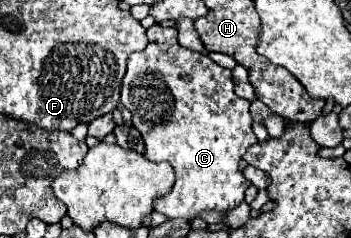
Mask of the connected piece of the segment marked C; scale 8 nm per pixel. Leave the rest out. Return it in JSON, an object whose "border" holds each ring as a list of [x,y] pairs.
{"border":[[[159,24],[147,30],[149,44],[143,52],[135,52],[127,60],[127,72],[121,86],[121,104],[131,110],[133,126],[145,140],[145,158],[151,162],[169,162],[175,170],[175,184],[169,194],[153,202],[153,210],[169,218],[193,220],[205,210],[227,212],[243,202],[243,192],[251,186],[243,178],[247,162],[243,154],[251,144],[257,142],[251,128],[249,102],[233,92],[231,70],[221,68],[205,54],[179,46],[175,28],[163,28]]]}

